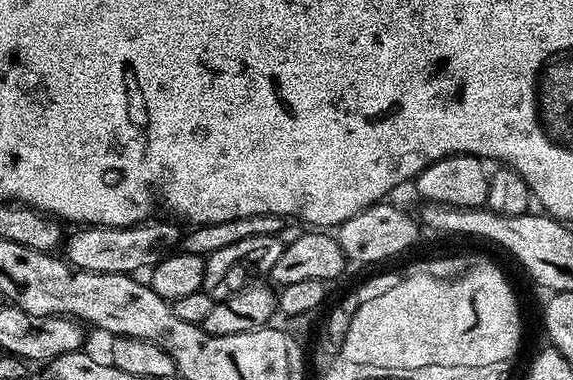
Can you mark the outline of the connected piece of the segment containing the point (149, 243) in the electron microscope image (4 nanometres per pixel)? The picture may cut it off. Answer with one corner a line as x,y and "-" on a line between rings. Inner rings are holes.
146,221
131,227
91,227
77,229
65,243
64,258
70,267
91,273
115,273
133,275
152,269
160,259
165,258
167,249
173,249
181,242
182,228
173,223
-
169,247
169,248
165,248

